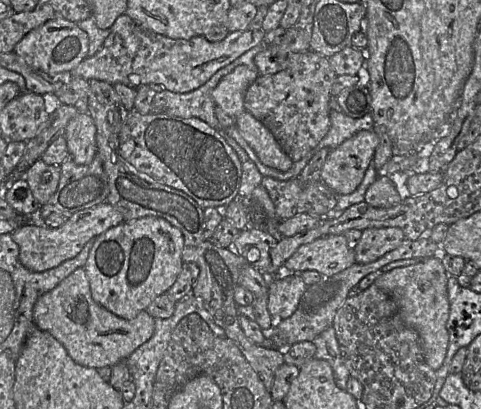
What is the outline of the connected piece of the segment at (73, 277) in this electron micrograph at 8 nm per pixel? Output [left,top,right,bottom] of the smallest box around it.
[33,267,155,369]

